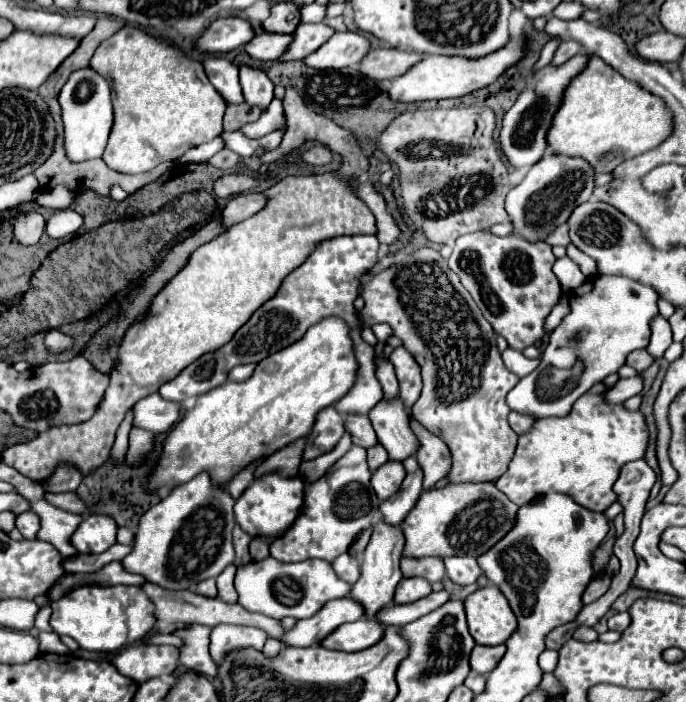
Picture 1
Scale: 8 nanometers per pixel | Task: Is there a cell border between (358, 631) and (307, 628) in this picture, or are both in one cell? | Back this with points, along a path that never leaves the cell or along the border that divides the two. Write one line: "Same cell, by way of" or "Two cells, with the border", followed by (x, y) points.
Two cells, with the border (319, 645), (324, 637), (331, 635), (332, 631), (335, 631), (340, 625), (359, 621), (366, 617)

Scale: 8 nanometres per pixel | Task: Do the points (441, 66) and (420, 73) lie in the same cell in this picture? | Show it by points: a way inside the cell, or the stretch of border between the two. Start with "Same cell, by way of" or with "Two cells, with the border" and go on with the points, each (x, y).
Same cell, by way of (431, 66)

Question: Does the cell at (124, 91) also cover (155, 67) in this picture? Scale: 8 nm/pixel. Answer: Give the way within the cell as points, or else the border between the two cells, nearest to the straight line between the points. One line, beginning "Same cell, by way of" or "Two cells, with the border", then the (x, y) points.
Same cell, by way of (139, 77)

